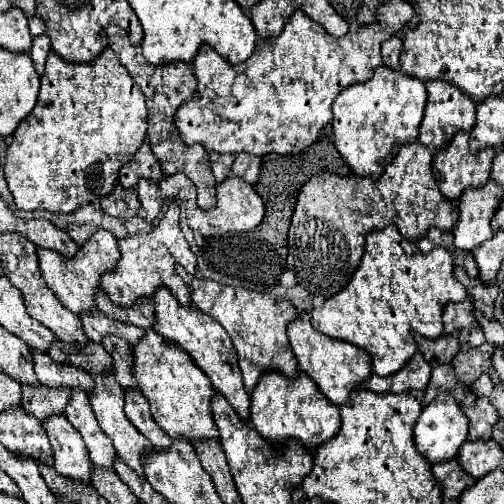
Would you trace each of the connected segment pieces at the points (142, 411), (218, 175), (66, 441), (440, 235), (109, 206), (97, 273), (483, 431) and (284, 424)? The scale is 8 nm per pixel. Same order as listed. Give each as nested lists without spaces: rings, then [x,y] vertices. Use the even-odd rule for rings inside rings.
[[[131,388],[125,392],[125,414],[127,414],[129,422],[153,444],[153,448],[157,452],[171,446],[171,438],[155,424],[151,412],[149,412],[147,398],[137,388]]]
[[[211,152],[209,154],[209,162],[211,162],[211,168],[213,168],[213,174],[215,174],[215,182],[217,184],[221,184],[225,178],[231,176],[233,160],[235,160],[233,154],[217,154],[217,152]]]
[[[51,416],[43,422],[43,428],[53,446],[55,470],[69,480],[91,484],[93,464],[87,456],[87,446],[79,432],[63,416]]]
[[[431,228],[429,234],[427,234],[423,240],[417,242],[417,246],[419,246],[421,252],[431,252],[431,250],[437,248],[437,246],[443,246],[443,248],[447,248],[447,250],[453,250],[453,248],[455,248],[455,246],[453,246],[453,234],[451,234],[451,232],[443,232],[443,230],[439,230],[439,228]]]
[[[119,184],[115,190],[101,198],[101,208],[109,216],[135,216],[141,210],[135,190],[123,190]]]
[[[99,230],[85,246],[79,248],[75,258],[65,258],[59,252],[43,250],[43,248],[37,248],[37,256],[39,256],[41,274],[47,286],[59,296],[65,308],[69,308],[75,314],[83,314],[83,312],[95,310],[95,294],[101,290],[99,280],[103,272],[109,272],[119,262],[119,244],[111,232]]]
[[[481,396],[477,398],[475,406],[463,408],[463,412],[469,418],[469,440],[489,440],[493,424],[499,420],[499,414],[495,406],[489,402],[489,398]]]
[[[267,372],[261,376],[255,392],[251,394],[251,426],[269,444],[277,446],[277,450],[281,450],[289,440],[299,440],[305,450],[315,450],[339,432],[341,414],[339,406],[319,394],[317,384],[305,374],[289,380],[277,372]]]

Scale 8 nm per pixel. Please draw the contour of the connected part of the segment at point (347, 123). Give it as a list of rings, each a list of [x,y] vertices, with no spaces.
[[[381,66],[371,80],[345,88],[333,102],[335,148],[357,176],[379,178],[387,158],[393,156],[395,142],[399,148],[417,140],[425,100],[427,90],[419,78]]]

